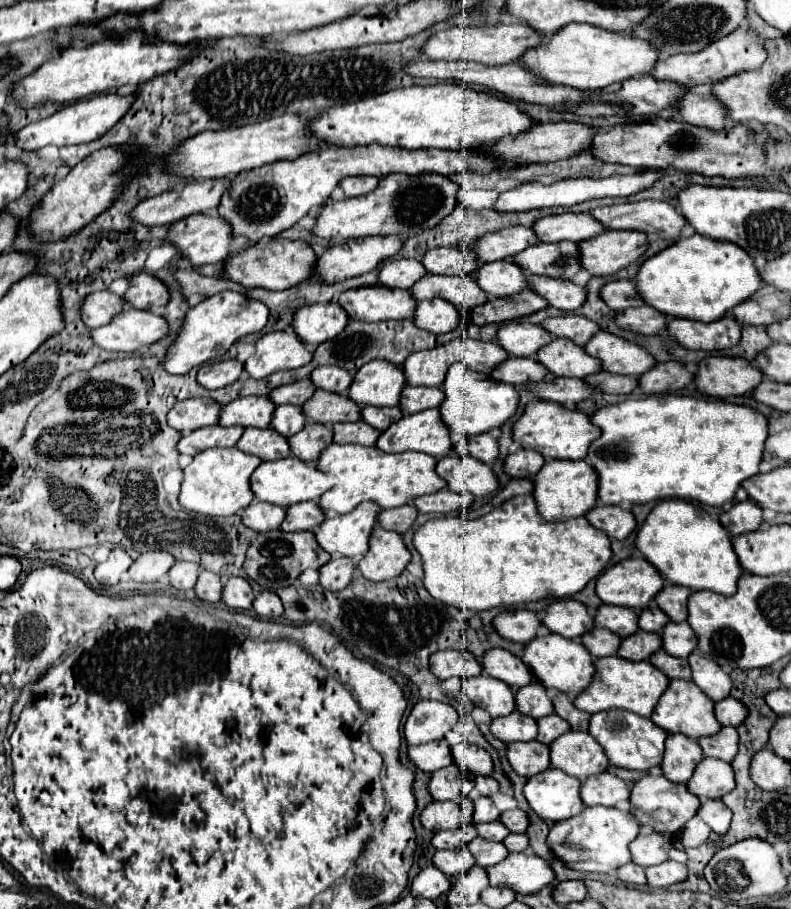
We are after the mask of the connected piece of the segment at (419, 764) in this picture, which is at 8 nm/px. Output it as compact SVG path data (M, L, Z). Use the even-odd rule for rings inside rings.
M438 740L438 742L428 742L426 746L408 748L408 760L418 770L432 774L432 772L452 764L454 758L450 754L450 746L446 744L446 740Z

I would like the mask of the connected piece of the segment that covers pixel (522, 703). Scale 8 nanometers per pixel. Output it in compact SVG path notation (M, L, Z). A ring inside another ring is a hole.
M532 682L528 686L518 688L514 702L516 702L516 710L524 716L530 716L530 718L548 716L554 712L554 706L546 694L546 688L538 682Z

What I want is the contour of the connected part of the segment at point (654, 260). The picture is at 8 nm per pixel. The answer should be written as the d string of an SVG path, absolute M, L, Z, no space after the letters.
M700 234L680 238L672 246L648 258L636 274L636 290L644 304L674 318L714 322L738 302L760 288L762 280L750 256L730 242L712 240Z

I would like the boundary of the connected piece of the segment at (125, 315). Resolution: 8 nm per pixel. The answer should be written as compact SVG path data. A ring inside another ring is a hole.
M124 308L106 326L90 330L96 346L110 352L136 352L168 334L168 322L162 316Z

